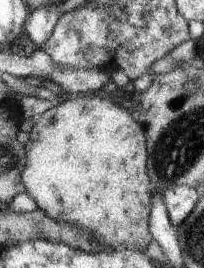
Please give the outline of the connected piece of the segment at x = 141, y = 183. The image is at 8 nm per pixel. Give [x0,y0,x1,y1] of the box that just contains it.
[21,93,153,252]

